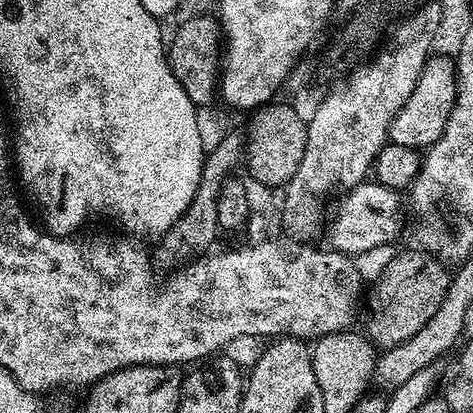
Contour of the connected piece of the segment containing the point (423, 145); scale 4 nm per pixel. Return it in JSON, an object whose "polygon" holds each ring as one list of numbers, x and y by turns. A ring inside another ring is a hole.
{"polygon":[[443,54,433,55,424,65,425,73,417,81,412,96,404,103,395,117,390,129,390,142,416,149,426,149,445,133,449,113,457,97,457,63,454,58]]}

